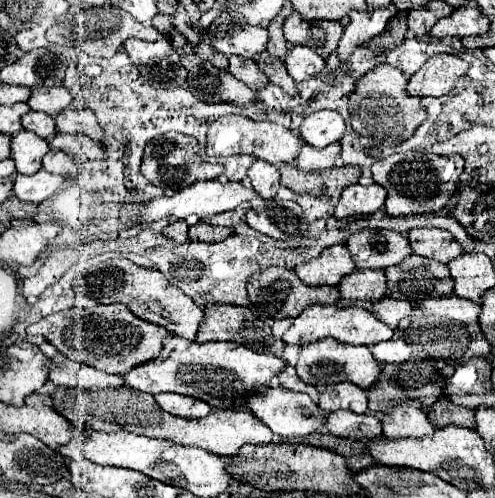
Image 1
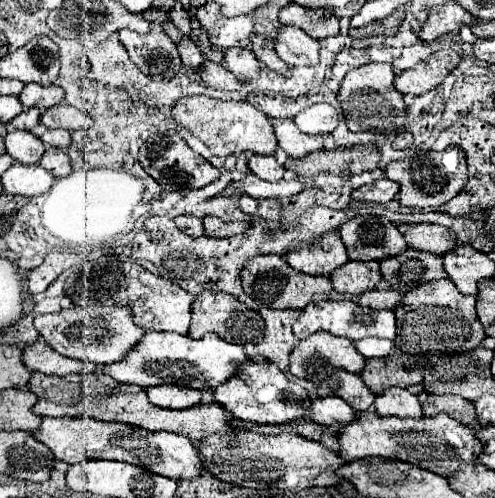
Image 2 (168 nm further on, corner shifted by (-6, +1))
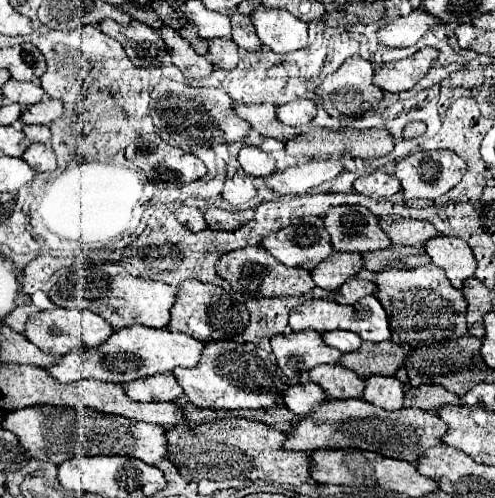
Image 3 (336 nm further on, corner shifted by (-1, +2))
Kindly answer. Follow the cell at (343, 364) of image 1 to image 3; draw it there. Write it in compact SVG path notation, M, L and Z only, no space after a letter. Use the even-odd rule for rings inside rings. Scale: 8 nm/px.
M293 331L289 335L275 335L271 339L273 353L281 371L295 379L299 373L309 371L321 363L339 363L341 351L325 345L325 339L319 331Z

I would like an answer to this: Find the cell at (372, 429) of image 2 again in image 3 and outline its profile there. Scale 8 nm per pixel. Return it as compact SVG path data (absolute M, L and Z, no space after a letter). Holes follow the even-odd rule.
M329 399L311 415L299 419L295 431L287 435L285 447L305 453L317 449L365 449L391 459L417 463L429 447L443 443L441 435L445 435L445 423L437 419L433 411L405 407L399 411L385 411L365 399Z

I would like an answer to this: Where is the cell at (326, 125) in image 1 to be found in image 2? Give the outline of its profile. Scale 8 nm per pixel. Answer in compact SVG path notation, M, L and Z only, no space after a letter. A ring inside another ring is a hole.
M337 92L336 100L334 100L332 104L310 104L310 108L304 108L302 112L298 112L298 114L294 116L294 124L296 124L304 134L326 134L326 132L332 132L332 130L334 130L334 124L338 124L338 116L340 115L340 112L338 112L340 103L337 100Z

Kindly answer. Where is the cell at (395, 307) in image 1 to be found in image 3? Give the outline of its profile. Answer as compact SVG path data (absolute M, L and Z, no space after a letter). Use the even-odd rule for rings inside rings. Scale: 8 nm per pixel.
M351 279L347 283L341 285L341 289L337 289L333 293L333 299L337 303L345 303L345 305L353 305L359 299L363 299L365 295L375 295L377 285L371 281L363 281L363 279Z

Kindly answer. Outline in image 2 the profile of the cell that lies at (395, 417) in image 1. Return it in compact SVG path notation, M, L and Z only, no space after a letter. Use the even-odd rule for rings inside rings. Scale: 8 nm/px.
M392 386L376 396L376 412L380 416L398 416L398 418L422 418L420 402L406 388Z

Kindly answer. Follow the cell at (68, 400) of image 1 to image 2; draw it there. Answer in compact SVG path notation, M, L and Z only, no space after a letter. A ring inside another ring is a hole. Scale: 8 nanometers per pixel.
M32 372L28 388L38 396L32 412L38 416L92 416L96 420L116 420L132 426L140 426L146 430L166 430L176 432L192 442L198 442L210 434L230 434L232 426L230 412L226 408L218 408L218 404L194 404L192 408L170 410L152 406L146 400L146 390L136 384L118 384L114 378L94 372L94 374L68 374L68 376L48 376L42 372Z

